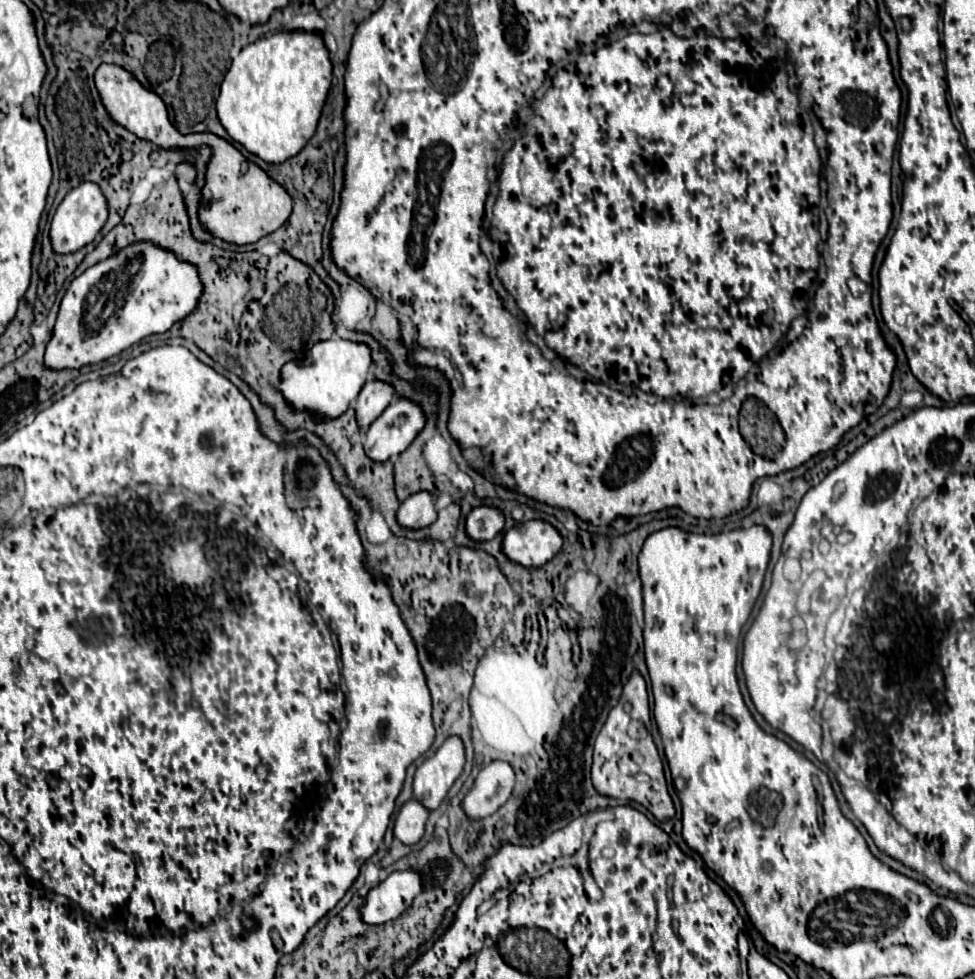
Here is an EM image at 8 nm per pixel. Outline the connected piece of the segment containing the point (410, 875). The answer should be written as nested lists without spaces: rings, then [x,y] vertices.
[[[392,872],[386,880],[368,892],[366,902],[360,908],[362,922],[378,926],[398,918],[404,910],[410,908],[414,896],[420,894],[420,890],[422,878],[416,872]]]

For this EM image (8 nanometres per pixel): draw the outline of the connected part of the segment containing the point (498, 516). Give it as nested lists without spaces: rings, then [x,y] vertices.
[[[480,506],[474,508],[466,518],[466,534],[474,542],[492,540],[496,534],[502,532],[502,528],[504,528],[504,516],[496,508]]]

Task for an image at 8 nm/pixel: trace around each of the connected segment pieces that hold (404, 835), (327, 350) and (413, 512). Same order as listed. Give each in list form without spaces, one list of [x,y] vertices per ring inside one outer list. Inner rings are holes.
[[[408,800],[396,816],[394,838],[406,846],[416,844],[424,836],[424,824],[426,824],[428,816],[430,816],[430,812],[424,810],[424,806],[420,806],[420,802]]]
[[[332,336],[328,340],[316,342],[300,360],[288,360],[280,368],[278,390],[294,410],[312,412],[316,424],[330,422],[340,418],[356,400],[360,388],[368,378],[370,366],[372,358],[366,344],[356,344]]]
[[[418,492],[406,498],[398,512],[396,520],[400,526],[408,530],[420,530],[430,526],[436,520],[436,510],[434,510],[434,498],[428,492]]]

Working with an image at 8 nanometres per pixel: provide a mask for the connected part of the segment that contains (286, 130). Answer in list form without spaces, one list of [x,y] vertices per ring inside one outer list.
[[[282,32],[262,38],[232,60],[216,110],[230,138],[268,164],[296,156],[314,136],[332,78],[332,64],[316,32]]]

